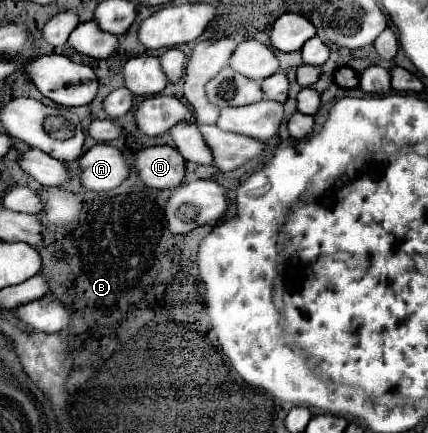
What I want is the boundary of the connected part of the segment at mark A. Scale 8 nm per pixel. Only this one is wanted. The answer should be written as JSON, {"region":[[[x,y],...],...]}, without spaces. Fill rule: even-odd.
{"region":[[[95,144],[77,160],[81,174],[79,184],[89,192],[117,188],[129,174],[123,154],[109,144]]]}

